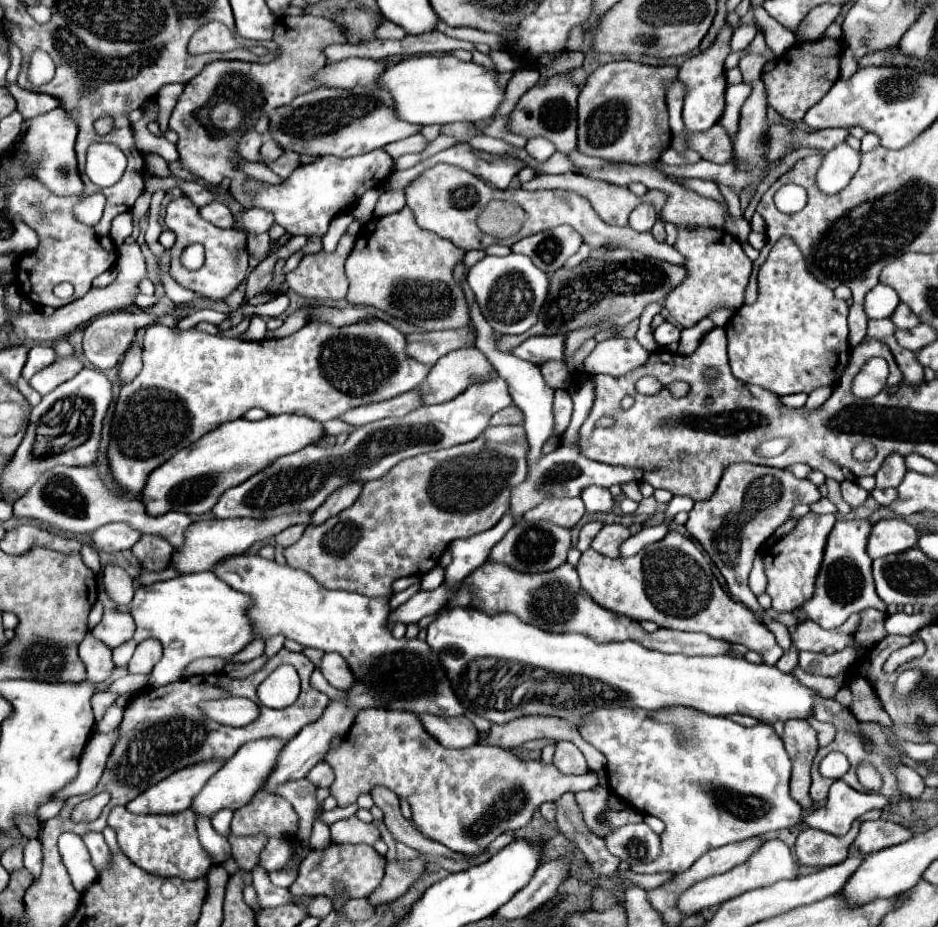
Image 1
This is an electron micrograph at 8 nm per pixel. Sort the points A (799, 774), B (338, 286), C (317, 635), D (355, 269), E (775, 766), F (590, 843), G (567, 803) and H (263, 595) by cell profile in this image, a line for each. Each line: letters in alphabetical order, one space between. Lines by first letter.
A
B
C H
D
E
F G

